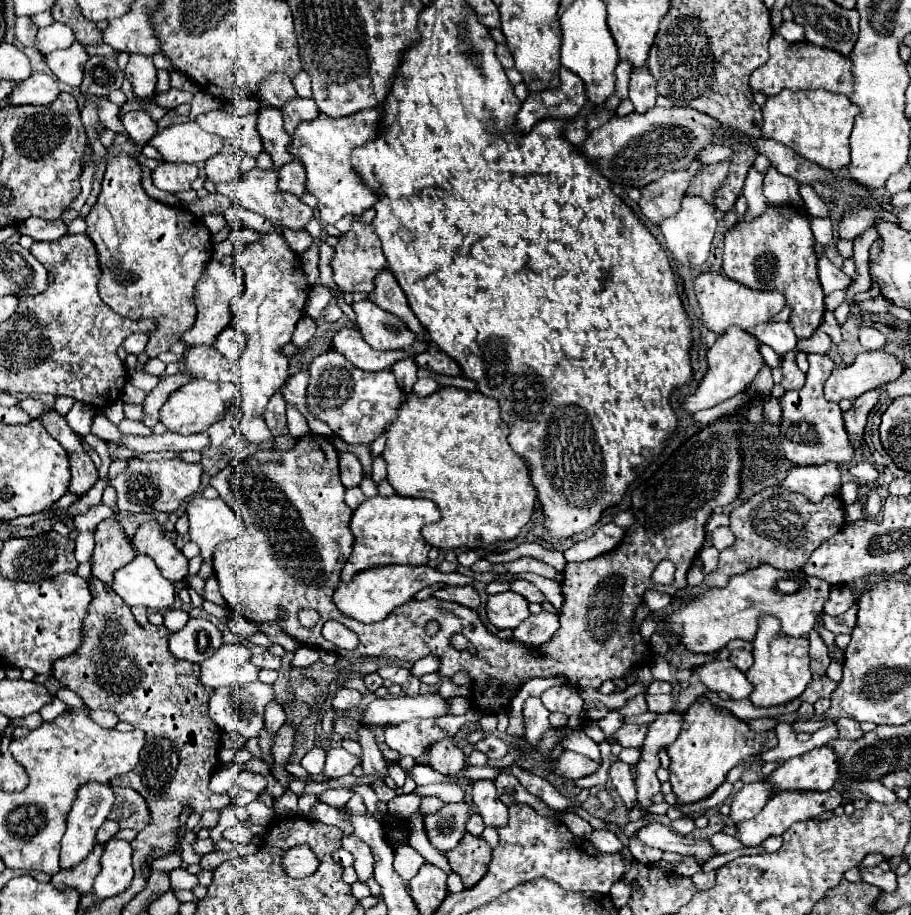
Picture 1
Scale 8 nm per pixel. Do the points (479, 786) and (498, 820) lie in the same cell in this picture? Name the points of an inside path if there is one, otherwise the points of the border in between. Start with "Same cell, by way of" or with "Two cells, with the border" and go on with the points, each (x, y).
Same cell, by way of (478, 797)

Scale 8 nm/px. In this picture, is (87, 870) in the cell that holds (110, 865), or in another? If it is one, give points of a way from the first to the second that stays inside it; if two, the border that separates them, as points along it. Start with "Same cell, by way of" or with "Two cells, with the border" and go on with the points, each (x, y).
Two cells, with the border (92, 892), (95, 876), (97, 876), (98, 871), (100, 870), (100, 859), (102, 856), (103, 845)

